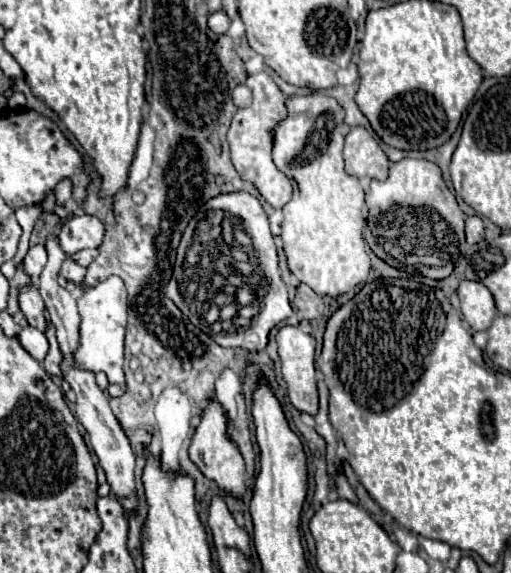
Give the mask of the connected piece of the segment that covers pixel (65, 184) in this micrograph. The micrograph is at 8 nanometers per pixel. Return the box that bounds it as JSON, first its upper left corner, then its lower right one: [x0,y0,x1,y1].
[56,178,72,206]

